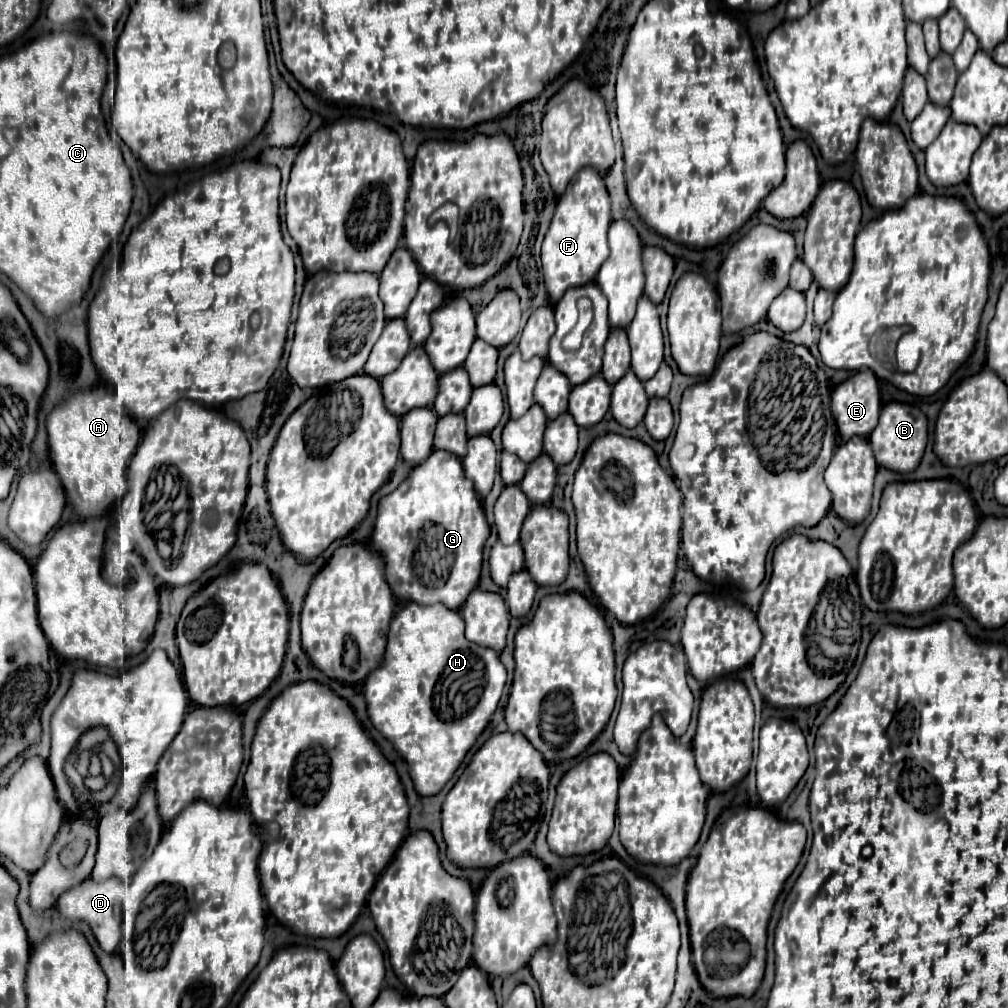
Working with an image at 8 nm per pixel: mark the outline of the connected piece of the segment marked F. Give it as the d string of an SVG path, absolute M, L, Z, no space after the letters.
M585 166L585 170L579 170L577 178L573 178L569 190L561 194L541 248L543 280L551 304L555 304L565 294L567 288L583 286L595 280L601 264L609 256L607 246L609 224L611 224L609 192L605 188L603 176L597 174L597 170L593 170L591 166Z

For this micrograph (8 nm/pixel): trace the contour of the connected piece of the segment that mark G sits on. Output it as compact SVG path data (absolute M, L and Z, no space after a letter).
M433 450L391 494L379 500L373 548L387 560L385 578L401 600L441 602L459 610L477 586L487 538L489 524L473 482L465 478L461 460L445 450Z

